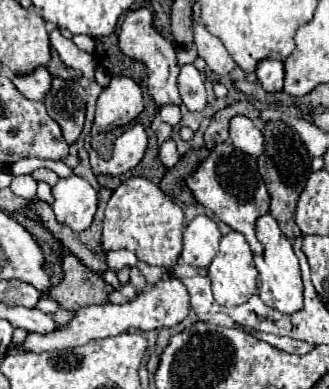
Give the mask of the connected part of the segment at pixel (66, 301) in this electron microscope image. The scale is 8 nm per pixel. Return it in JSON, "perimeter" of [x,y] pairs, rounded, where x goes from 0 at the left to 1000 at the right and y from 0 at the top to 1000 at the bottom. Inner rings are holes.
{"perimeter":[[[216,648],[185,653],[191,720],[149,740],[149,766],[179,776],[185,792],[234,802],[252,787],[325,776],[325,756],[343,746],[283,694],[246,679]]]}

